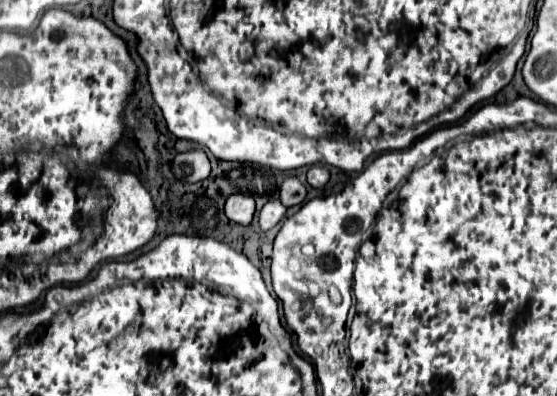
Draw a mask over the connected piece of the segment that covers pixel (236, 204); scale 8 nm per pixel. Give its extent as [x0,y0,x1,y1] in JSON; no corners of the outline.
[225,194,255,224]

